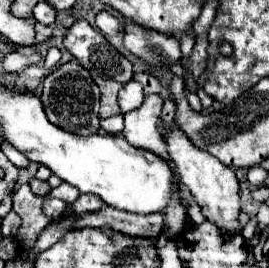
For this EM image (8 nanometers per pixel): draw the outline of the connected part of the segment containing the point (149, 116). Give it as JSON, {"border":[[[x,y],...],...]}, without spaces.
{"border":[[[147,95],[139,109],[123,113],[123,119],[125,119],[123,137],[131,145],[141,147],[141,149],[149,149],[149,151],[157,151],[159,157],[165,157],[165,161],[169,161],[169,153],[165,149],[163,137],[157,127],[159,115],[161,115],[161,97]]]}

